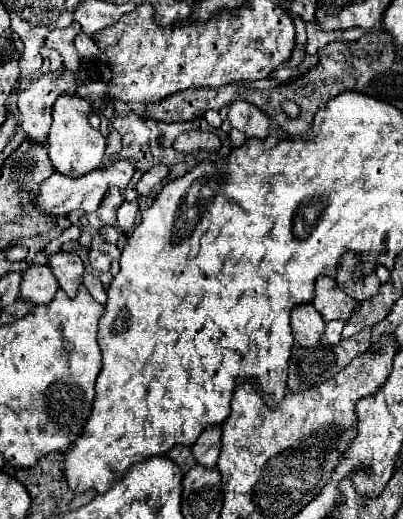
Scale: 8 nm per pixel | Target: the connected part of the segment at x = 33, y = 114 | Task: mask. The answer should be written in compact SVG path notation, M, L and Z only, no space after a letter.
M71 70L49 72L37 80L31 80L27 90L19 92L19 112L21 112L21 130L27 140L43 144L51 126L51 108L53 102L63 94L75 94L77 82Z

